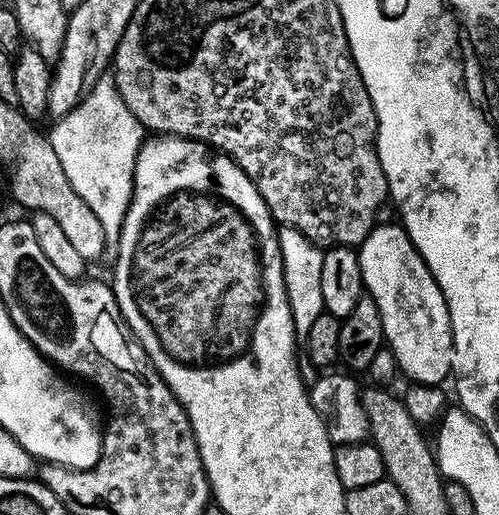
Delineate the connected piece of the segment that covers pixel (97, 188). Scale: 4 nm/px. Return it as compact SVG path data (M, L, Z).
M105 74L98 78L98 82L81 100L80 105L70 110L65 116L55 121L52 132L47 133L48 141L54 146L54 154L58 154L58 162L62 162L62 170L66 170L66 178L70 178L70 186L94 210L98 222L104 227L105 237L115 238L120 235L120 227L132 197L132 175L136 165L136 155L140 145L146 139L146 130L130 114L126 102L122 102L122 94L118 94L115 79Z

